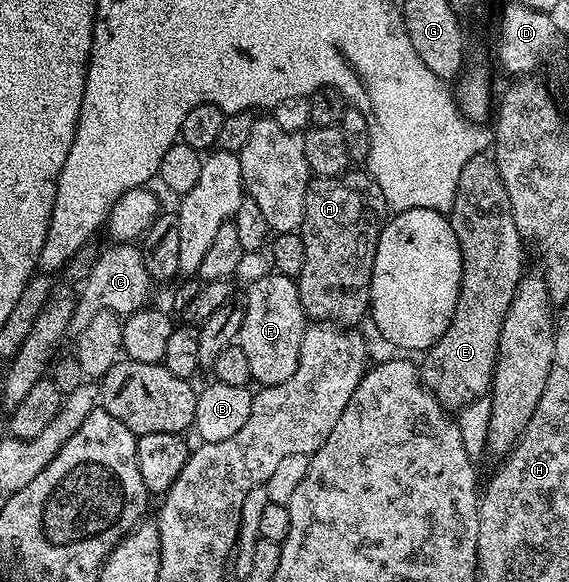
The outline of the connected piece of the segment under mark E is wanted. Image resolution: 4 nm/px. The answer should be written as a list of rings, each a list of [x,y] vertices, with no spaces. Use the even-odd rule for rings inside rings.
[[[488,152],[476,153],[467,159],[447,216],[455,231],[455,239],[459,239],[459,251],[463,255],[461,290],[455,303],[451,327],[443,331],[434,345],[424,350],[422,357],[425,358],[419,361],[419,372],[421,377],[429,377],[429,381],[433,377],[433,385],[443,395],[442,405],[445,406],[448,401],[463,402],[463,397],[470,397],[467,399],[467,405],[470,405],[490,392],[503,319],[507,319],[511,299],[523,276],[523,238],[515,227],[511,199],[507,195],[507,187],[503,187],[497,162]],[[451,379],[469,389],[451,389]]]

